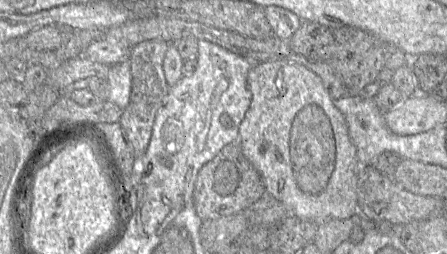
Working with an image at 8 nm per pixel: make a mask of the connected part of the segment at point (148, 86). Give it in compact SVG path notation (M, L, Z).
M147 40L131 48L132 87L130 101L128 106L123 110L118 123L130 141L135 157L144 154L146 151L157 111L163 105L169 92L170 87L163 70L163 60L169 46L170 43L163 40Z

